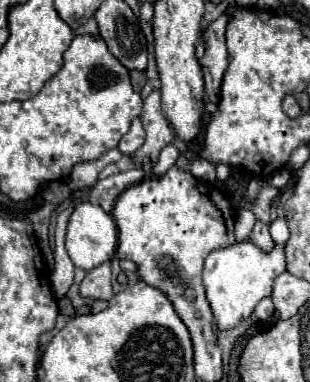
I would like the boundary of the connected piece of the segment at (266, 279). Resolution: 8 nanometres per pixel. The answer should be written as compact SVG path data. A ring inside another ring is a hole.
M245 240L213 250L205 258L203 284L207 290L207 300L211 304L217 328L219 330L235 328L239 326L241 320L247 320L255 312L257 302L265 296L271 296L275 278L285 270L287 270L285 246L281 244L275 244L273 250L265 252L259 246L255 246L251 240Z

